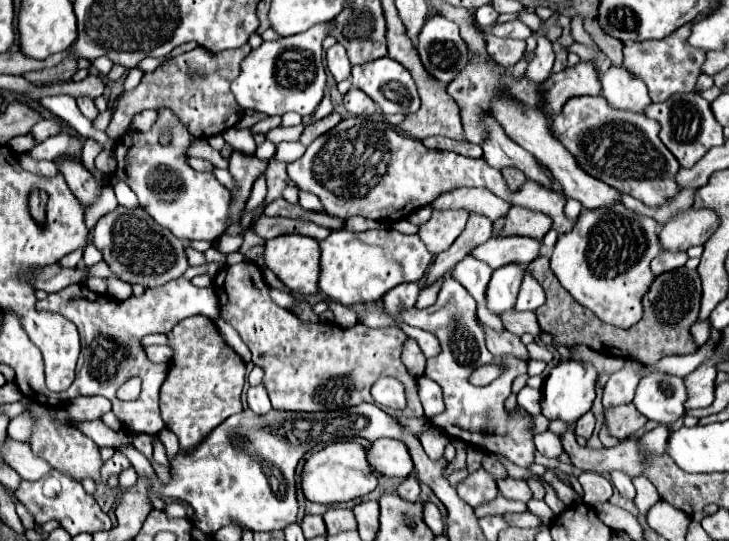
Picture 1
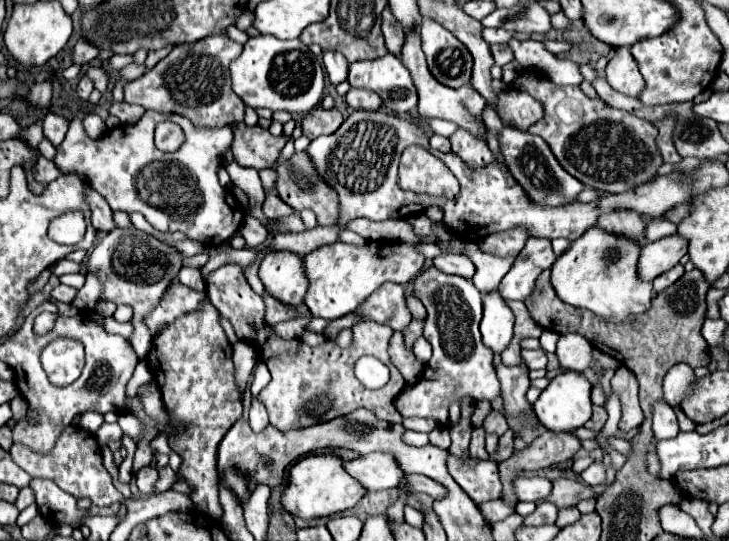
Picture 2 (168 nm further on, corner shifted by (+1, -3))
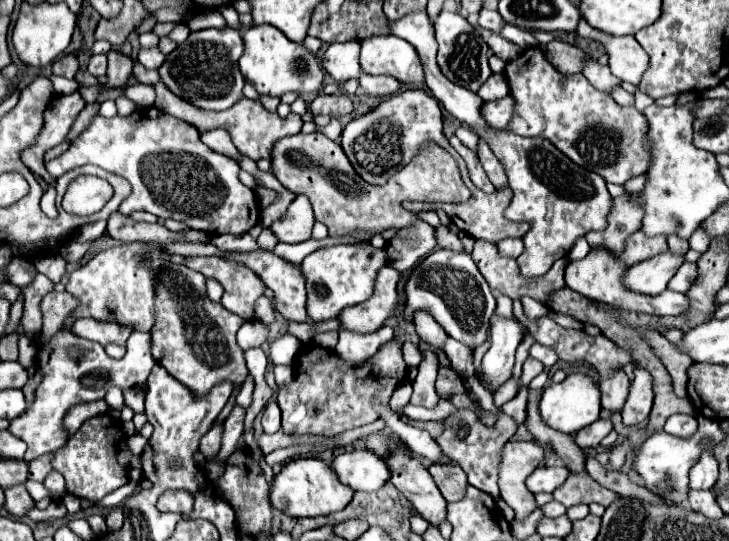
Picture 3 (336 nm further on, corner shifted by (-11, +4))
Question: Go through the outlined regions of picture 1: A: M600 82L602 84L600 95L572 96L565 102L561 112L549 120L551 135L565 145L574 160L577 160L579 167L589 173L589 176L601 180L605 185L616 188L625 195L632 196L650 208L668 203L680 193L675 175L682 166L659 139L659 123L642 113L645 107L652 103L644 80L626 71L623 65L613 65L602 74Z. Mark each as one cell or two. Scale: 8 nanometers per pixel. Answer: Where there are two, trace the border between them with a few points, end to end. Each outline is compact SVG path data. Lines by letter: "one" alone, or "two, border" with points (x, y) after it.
A: two, border (601, 93), (614, 107), (641, 113)

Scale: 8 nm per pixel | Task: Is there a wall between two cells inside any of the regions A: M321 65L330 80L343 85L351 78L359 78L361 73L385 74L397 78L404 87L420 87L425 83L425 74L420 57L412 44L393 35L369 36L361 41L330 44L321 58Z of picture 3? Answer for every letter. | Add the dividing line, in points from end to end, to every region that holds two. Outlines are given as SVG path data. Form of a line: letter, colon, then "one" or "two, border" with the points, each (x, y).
A: two, border (361, 41), (358, 63), (363, 71)

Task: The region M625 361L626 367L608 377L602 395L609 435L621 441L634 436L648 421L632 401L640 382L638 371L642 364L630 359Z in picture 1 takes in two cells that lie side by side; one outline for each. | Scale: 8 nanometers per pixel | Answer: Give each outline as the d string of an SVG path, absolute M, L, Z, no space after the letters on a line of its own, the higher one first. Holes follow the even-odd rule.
M630 359L625 361L627 366L608 377L604 384L602 403L605 409L628 404L635 397L640 382L638 371L642 369L642 364Z
M633 401L605 409L604 419L609 435L621 441L634 436L648 421L646 416L642 416L641 412L637 411Z

